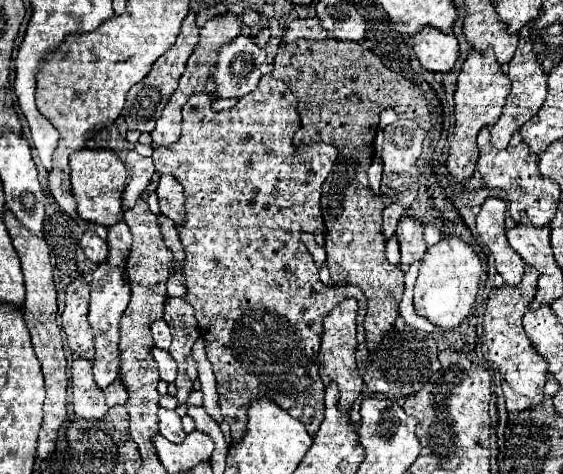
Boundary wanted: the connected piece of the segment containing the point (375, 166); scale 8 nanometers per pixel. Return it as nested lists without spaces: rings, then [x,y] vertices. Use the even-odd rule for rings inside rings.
[[[378,156],[372,158],[370,168],[368,168],[368,180],[370,180],[370,190],[374,194],[380,194],[380,178],[382,178],[382,162]]]

